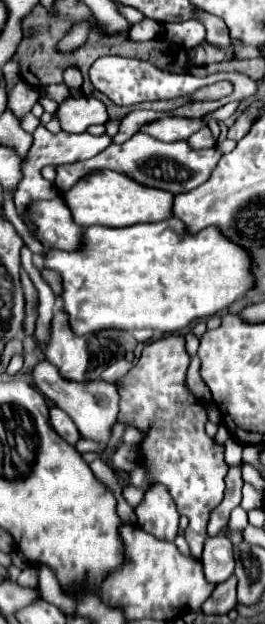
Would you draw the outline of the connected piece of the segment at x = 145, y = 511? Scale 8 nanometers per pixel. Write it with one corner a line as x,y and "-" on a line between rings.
160,484
148,486
144,492
144,502
136,508
136,516
138,524
146,528
146,532
158,536
160,540
174,542
178,534
180,514
166,488
162,488

